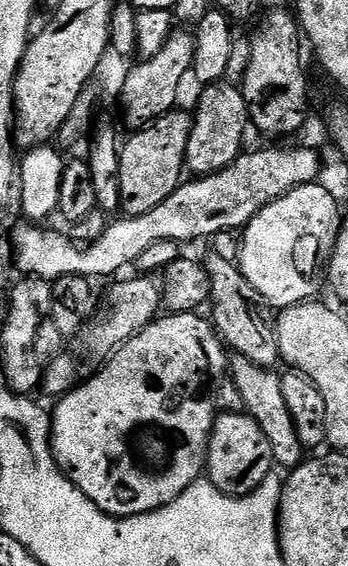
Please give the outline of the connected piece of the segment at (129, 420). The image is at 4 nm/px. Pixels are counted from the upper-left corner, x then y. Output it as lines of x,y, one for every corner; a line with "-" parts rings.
200,313
192,314
169,314
158,317
156,322
152,322
141,334
135,335
125,346
122,346
116,354
108,359
109,363
94,376
93,379
82,381
80,385
69,391
60,399
57,407
51,410
51,445
53,448
53,459
57,461
57,467
72,480
105,514
110,514
112,518
134,518
147,512
155,512
171,500
175,500
193,482
202,477
205,470
205,457
209,451
209,437
213,431
213,419
215,417
215,407
213,405
213,391
216,374
225,374
227,370
227,350
223,345
212,321
208,317
200,318

